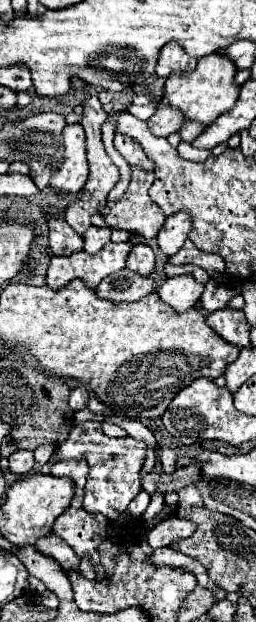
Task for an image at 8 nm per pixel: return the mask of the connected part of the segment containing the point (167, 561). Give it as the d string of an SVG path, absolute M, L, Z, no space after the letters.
M165 547L165 549L153 549L151 555L147 557L147 561L149 561L151 565L157 565L157 567L165 565L165 567L185 569L185 571L193 573L193 575L197 577L197 583L199 583L201 587L209 589L215 599L225 599L225 595L227 595L223 589L219 589L217 585L213 585L213 581L211 581L209 575L205 573L205 567L203 567L201 563L193 561L191 557L187 557L187 555L179 553L179 551L173 551L173 549L169 549L169 547Z

